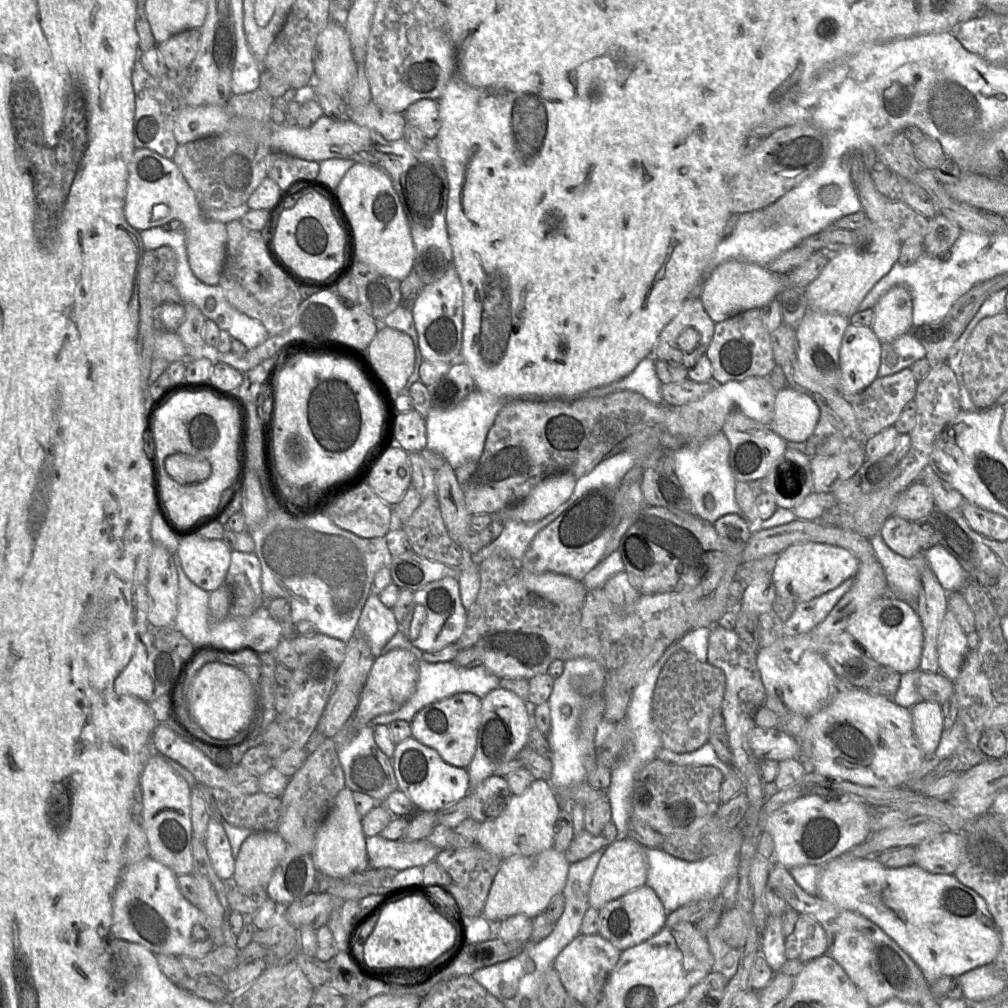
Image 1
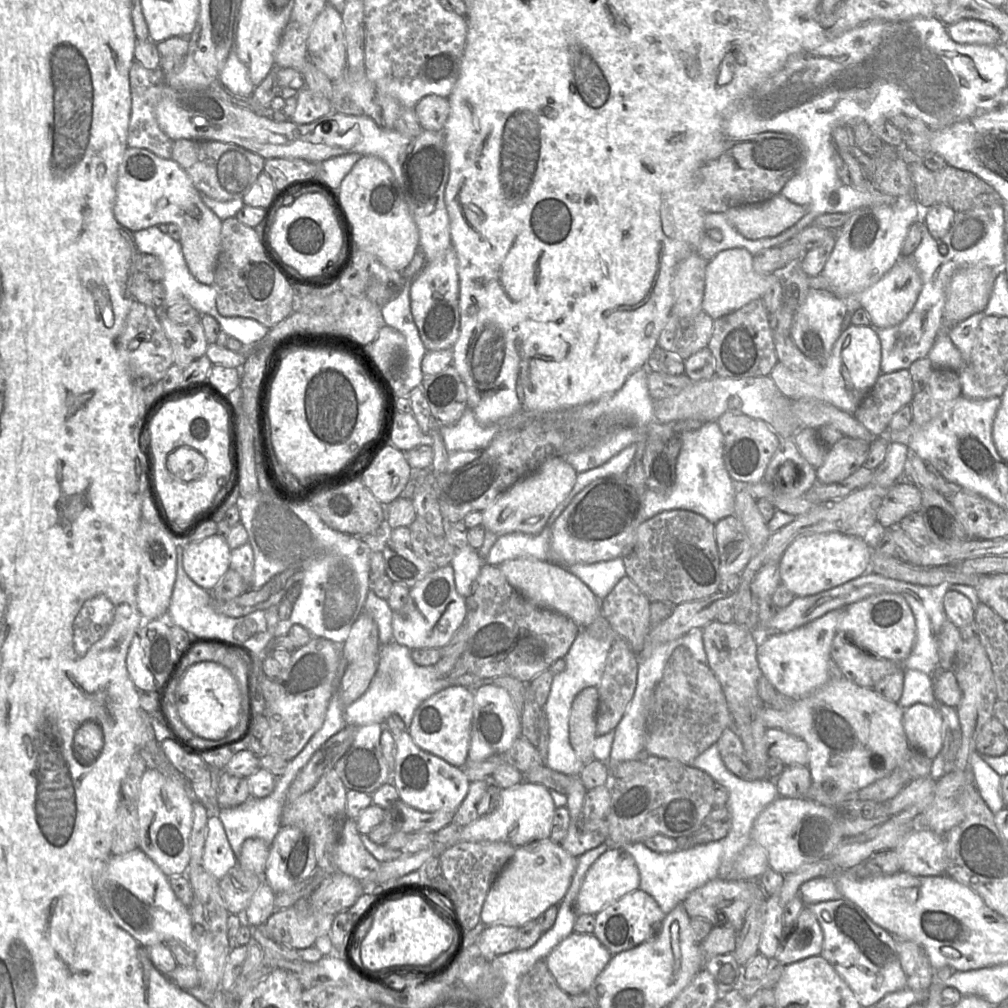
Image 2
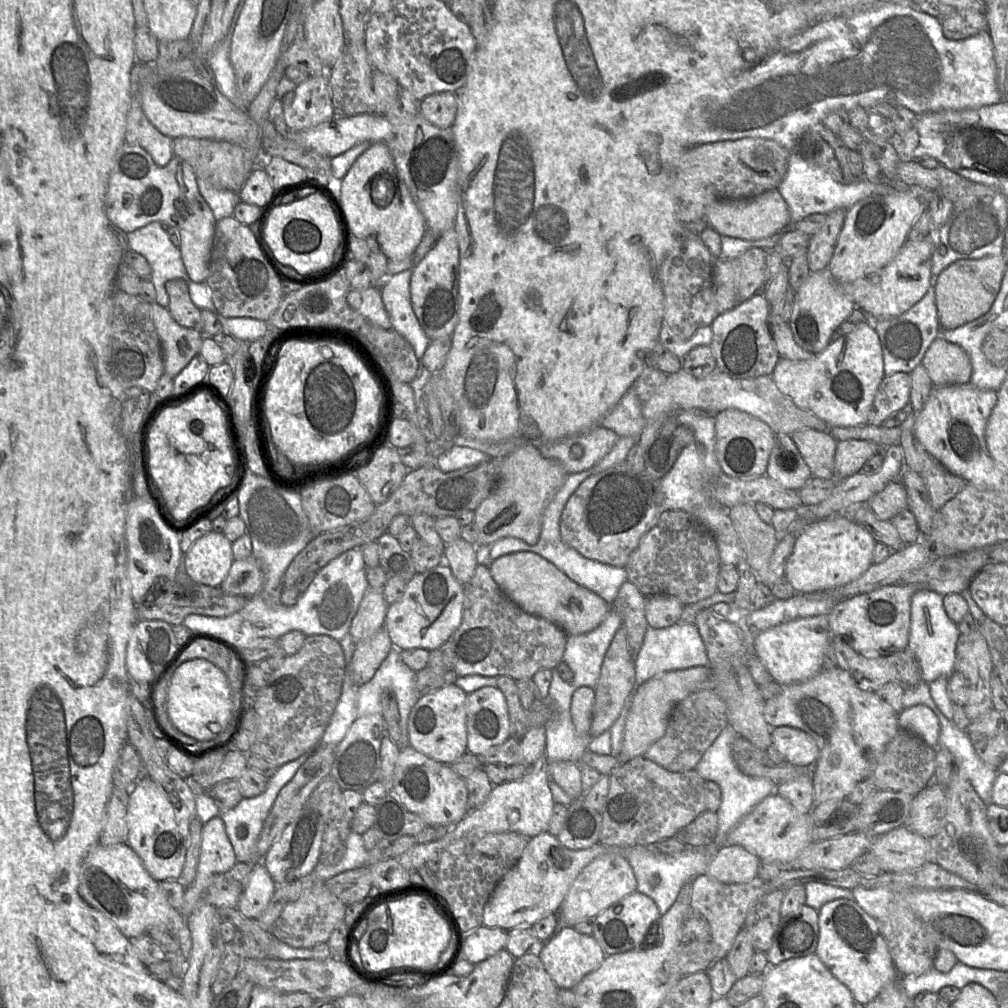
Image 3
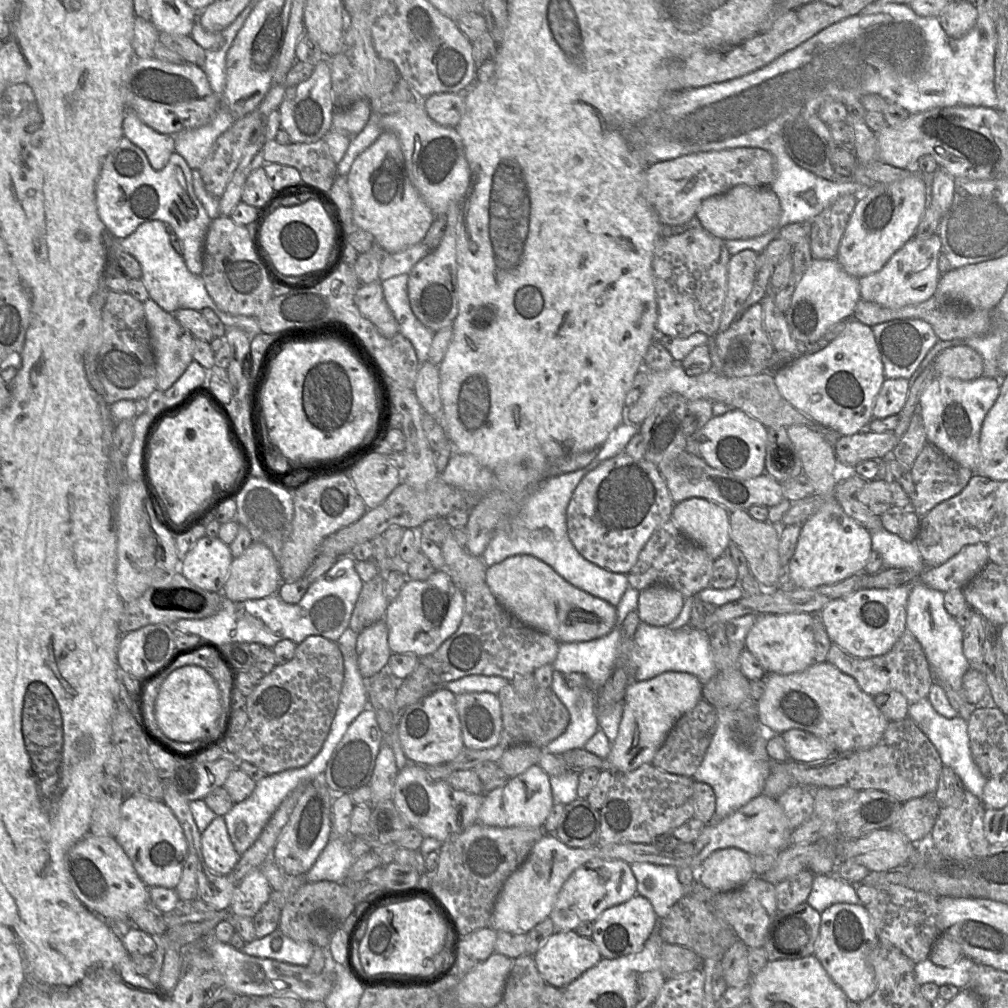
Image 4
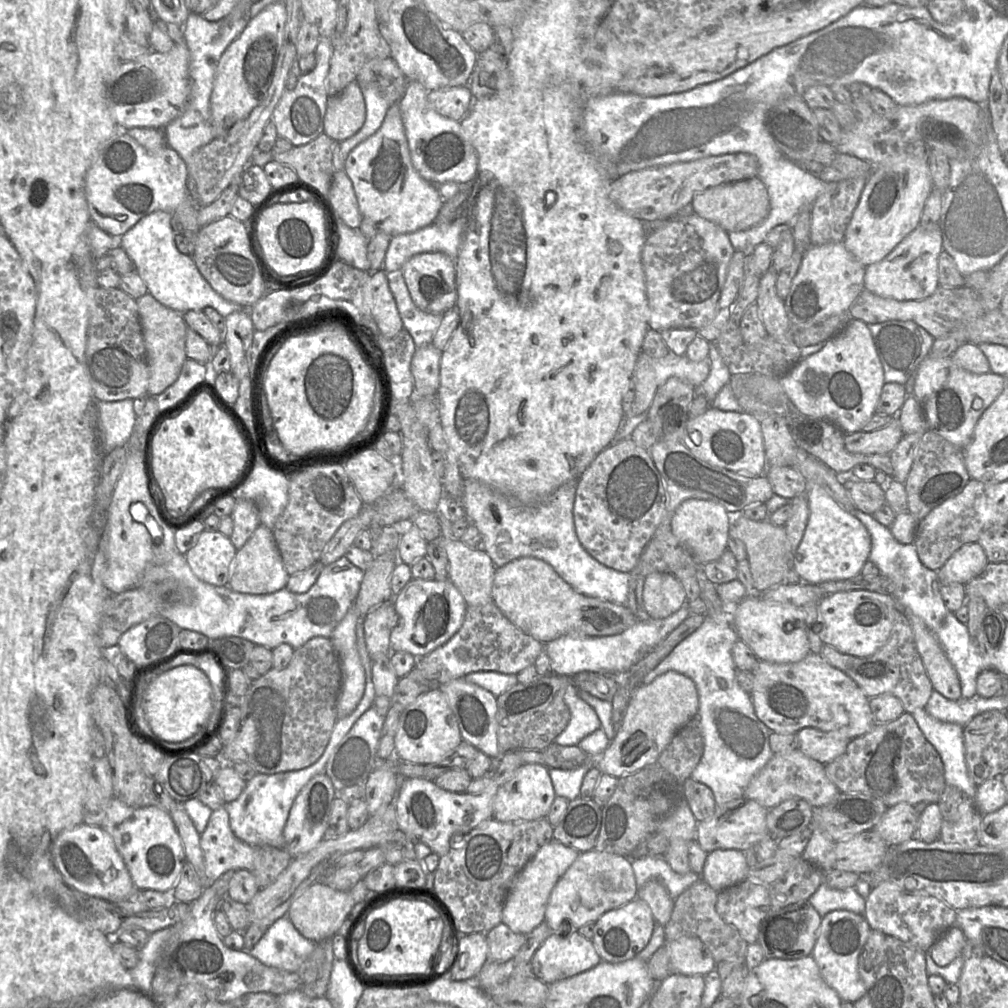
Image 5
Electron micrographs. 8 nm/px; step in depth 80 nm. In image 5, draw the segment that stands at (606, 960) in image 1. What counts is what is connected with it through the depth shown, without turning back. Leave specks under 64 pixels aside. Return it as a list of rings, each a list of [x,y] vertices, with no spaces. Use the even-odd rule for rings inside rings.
[[[552,932],[534,953],[530,963],[534,975],[542,982],[551,984],[584,972],[596,966],[601,960],[591,939],[578,932],[573,932],[567,937]]]

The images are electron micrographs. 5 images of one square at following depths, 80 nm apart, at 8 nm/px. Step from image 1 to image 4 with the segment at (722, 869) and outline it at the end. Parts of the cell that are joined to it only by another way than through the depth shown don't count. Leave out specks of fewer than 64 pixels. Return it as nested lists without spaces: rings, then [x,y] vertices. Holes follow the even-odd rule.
[[[634,862],[630,867],[637,880],[637,893],[649,899],[658,919],[664,918],[680,898],[691,893],[692,887],[696,884],[693,880],[691,886],[684,887],[678,879],[678,868],[675,866]]]

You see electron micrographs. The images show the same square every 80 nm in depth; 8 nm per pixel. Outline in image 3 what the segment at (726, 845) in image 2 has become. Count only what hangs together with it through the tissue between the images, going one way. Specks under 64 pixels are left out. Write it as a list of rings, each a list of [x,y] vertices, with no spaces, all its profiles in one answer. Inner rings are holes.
[[[728,724],[704,753],[695,767],[695,770],[702,778],[716,782],[721,789],[722,802],[716,812],[718,816],[718,833],[715,839],[715,848],[717,849],[726,845],[725,839],[728,833],[740,820],[776,789],[776,784],[770,779],[747,776],[737,768],[731,756],[732,744],[737,736],[740,735]]]

